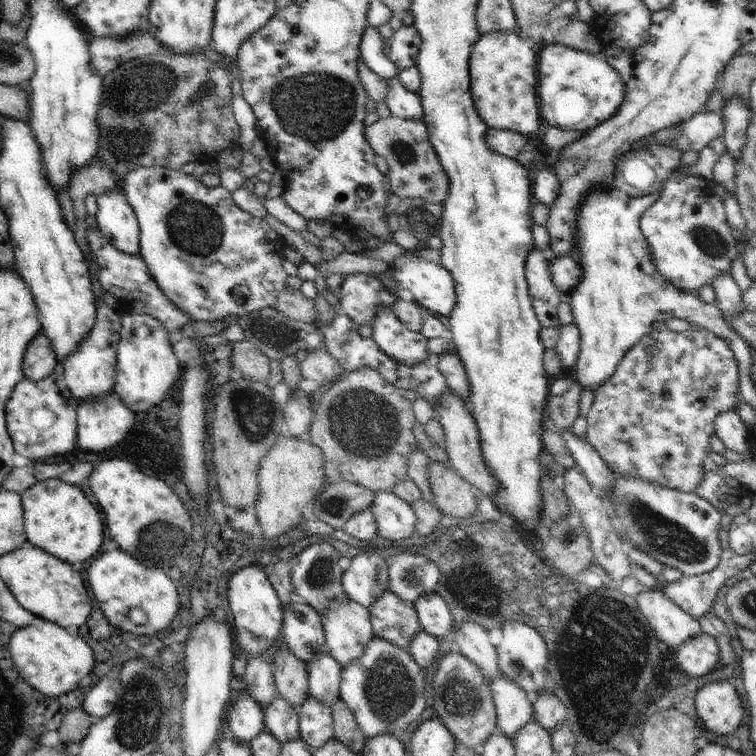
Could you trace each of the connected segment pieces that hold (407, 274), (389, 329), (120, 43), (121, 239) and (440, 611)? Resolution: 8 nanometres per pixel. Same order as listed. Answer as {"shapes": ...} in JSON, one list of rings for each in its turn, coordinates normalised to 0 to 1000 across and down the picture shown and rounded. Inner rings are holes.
{"shapes":[[[[541,333],[524,341],[520,347],[520,370],[545,389],[546,399],[553,401],[565,415],[579,413],[579,415],[593,419],[598,415],[601,402],[603,402],[601,399],[603,397],[603,392],[601,392],[602,376],[595,361],[585,351],[545,339],[545,335]]],[[[505,405],[495,421],[493,448],[508,468],[537,484],[553,484],[570,478],[566,448],[542,439],[519,413],[517,405]]],[[[180,42],[169,50],[153,53],[153,50],[118,50],[116,69],[124,93],[139,102],[146,94],[156,90],[168,79],[206,71],[217,67],[204,48],[196,42]]],[[[157,246],[135,257],[128,272],[128,302],[138,315],[164,336],[187,339],[184,294],[177,276],[167,267],[163,250]]],[[[577,783],[553,788],[553,794],[548,794],[545,800],[553,812],[558,831],[566,839],[571,839],[582,847],[590,841],[590,836],[595,836],[595,831],[601,831],[598,828],[601,817],[593,807],[593,800]]]]}

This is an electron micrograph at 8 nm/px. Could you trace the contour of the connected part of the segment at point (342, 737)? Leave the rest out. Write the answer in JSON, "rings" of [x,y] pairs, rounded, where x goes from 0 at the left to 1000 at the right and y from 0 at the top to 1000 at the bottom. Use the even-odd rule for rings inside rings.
{"rings":[[[447,923],[438,933],[438,939],[442,976],[450,979],[452,984],[458,984],[466,995],[476,996],[484,979],[481,971],[479,971],[479,966],[476,966],[476,960],[471,958],[471,950],[468,950],[466,939],[458,935],[452,923]]]}

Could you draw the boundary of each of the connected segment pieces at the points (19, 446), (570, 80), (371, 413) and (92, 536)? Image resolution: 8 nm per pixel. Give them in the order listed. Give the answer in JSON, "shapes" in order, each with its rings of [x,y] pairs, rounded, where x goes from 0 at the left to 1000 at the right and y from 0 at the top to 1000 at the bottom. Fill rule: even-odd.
{"shapes":[[[[78,488],[58,503],[29,501],[16,517],[7,542],[20,598],[41,610],[97,598],[102,582],[103,533]]],[[[741,57],[721,62],[712,75],[712,140],[726,168],[776,175],[815,151],[825,135],[825,108],[799,79],[799,73],[778,71]]],[[[474,487],[452,497],[452,501],[429,520],[418,536],[414,560],[406,578],[426,595],[431,642],[458,636],[475,640],[492,651],[521,648],[526,638],[538,632],[540,606],[556,593],[548,577],[546,565],[552,558],[545,533],[533,519],[511,505],[495,487]]],[[[66,634],[50,638],[28,653],[30,689],[36,721],[57,725],[58,730],[75,735],[97,749],[107,749],[111,742],[132,733],[138,717],[138,693],[132,677],[124,672],[104,643]]]]}

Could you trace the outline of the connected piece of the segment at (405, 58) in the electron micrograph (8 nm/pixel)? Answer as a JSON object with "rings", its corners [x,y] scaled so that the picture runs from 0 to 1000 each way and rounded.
{"rings":[[[532,33],[519,46],[513,77],[524,86],[526,95],[548,89],[558,61],[556,45],[545,33]]]}

